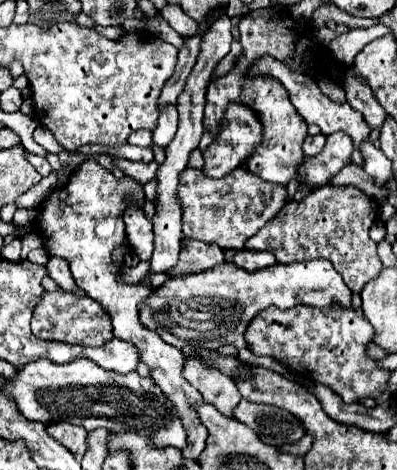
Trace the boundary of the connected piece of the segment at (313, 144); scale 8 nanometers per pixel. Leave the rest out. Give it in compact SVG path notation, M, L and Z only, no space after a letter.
M316 134L316 136L306 136L304 144L302 144L302 150L306 156L316 156L322 148L324 148L324 142L326 142L326 136L324 134Z

